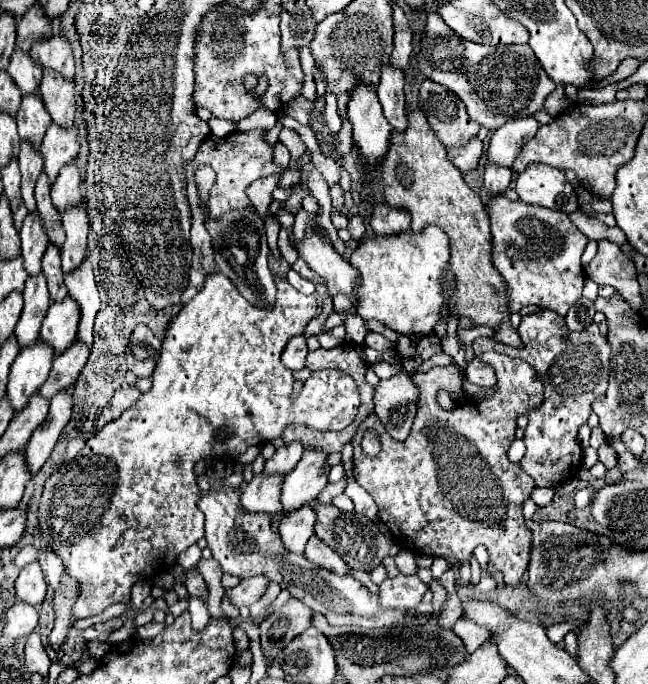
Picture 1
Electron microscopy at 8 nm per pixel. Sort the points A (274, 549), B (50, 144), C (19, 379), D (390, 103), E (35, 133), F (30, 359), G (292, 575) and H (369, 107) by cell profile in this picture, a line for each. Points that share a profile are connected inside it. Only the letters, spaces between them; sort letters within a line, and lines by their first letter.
A G
B
C F
D
E
H

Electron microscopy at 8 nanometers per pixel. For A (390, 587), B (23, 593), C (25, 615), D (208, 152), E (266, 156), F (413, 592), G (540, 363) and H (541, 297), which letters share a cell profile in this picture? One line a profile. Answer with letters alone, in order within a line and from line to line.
A F
B
C
D E
G
H

